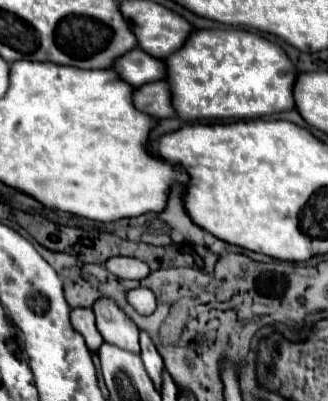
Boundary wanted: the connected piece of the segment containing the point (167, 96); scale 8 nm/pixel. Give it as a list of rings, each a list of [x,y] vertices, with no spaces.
[[[154,81],[148,85],[142,85],[134,93],[134,105],[158,119],[170,119],[178,117],[172,109],[172,89],[166,81]]]

